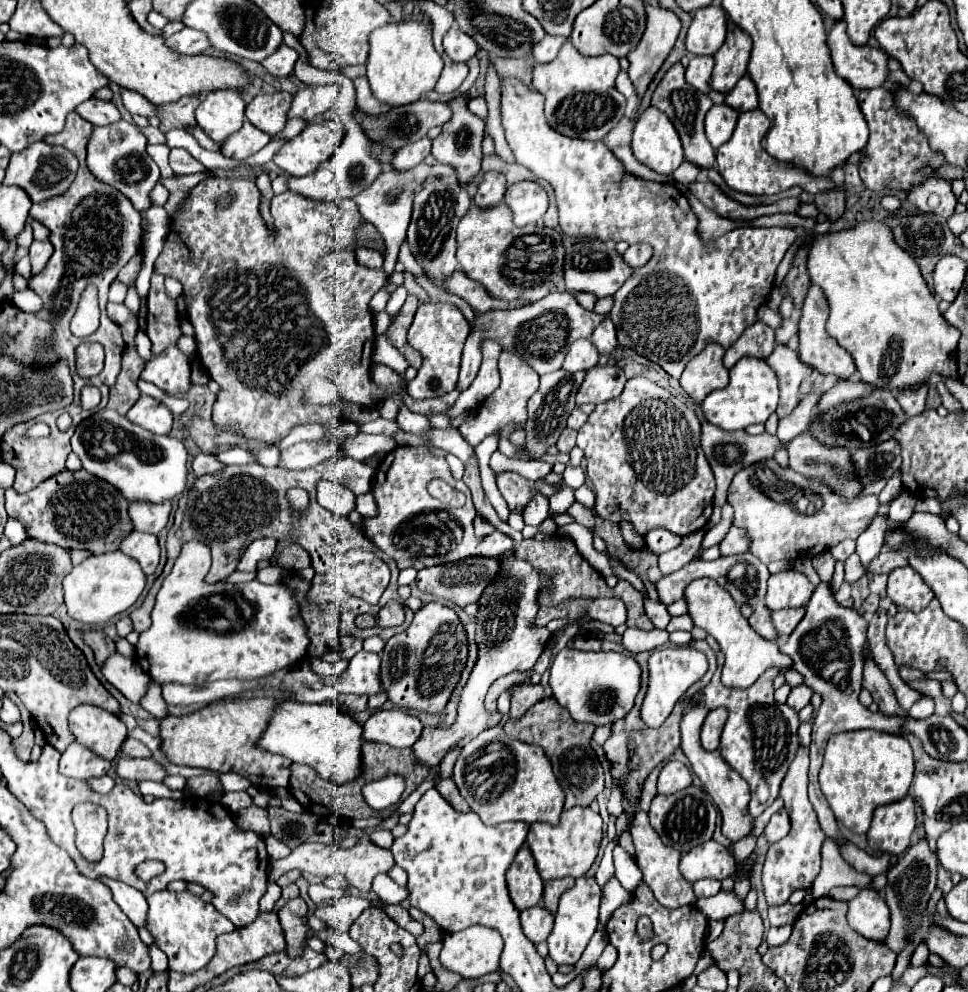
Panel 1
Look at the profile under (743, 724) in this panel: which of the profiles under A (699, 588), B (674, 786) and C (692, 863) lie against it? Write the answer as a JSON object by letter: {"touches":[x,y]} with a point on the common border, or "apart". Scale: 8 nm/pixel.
{"A":{"touches":[748,686]},"B":"apart","C":"apart"}

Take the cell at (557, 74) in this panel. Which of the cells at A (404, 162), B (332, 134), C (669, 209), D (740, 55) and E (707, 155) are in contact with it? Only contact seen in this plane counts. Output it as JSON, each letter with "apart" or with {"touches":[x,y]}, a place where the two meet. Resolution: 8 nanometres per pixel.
{"A":"apart","B":"apart","C":{"touches":[557,129]},"D":"apart","E":"apart"}

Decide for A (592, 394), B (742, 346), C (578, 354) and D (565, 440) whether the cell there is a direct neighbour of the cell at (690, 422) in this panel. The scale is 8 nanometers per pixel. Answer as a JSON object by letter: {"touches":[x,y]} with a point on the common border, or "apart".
{"A":{"touches":[615,397]},"B":"apart","C":"apart","D":{"touches":[576,437]}}

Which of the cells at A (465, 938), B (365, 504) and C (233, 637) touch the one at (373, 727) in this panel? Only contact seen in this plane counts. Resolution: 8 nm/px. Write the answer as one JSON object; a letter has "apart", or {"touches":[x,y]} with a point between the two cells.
{"A":"apart","B":"apart","C":"apart"}

